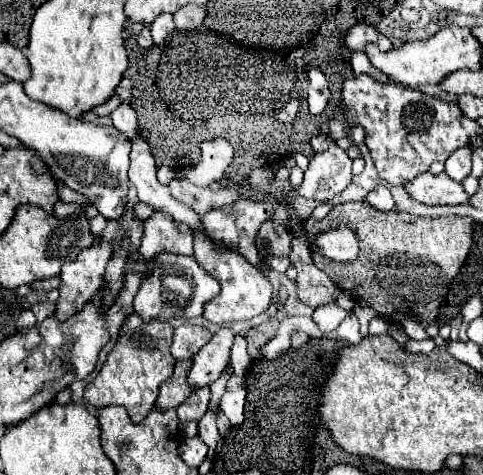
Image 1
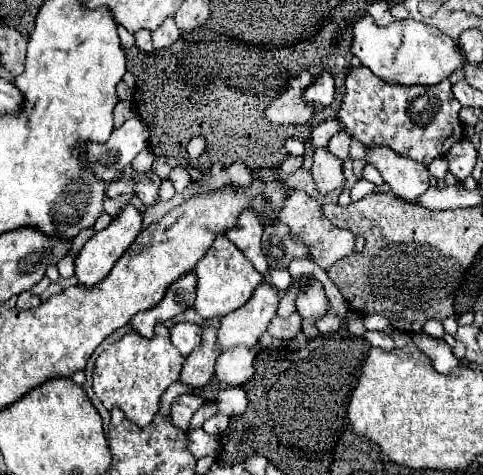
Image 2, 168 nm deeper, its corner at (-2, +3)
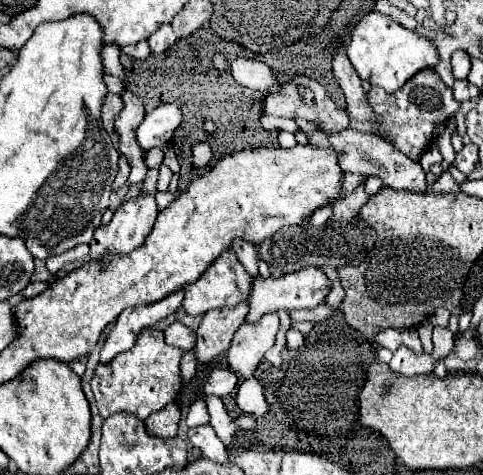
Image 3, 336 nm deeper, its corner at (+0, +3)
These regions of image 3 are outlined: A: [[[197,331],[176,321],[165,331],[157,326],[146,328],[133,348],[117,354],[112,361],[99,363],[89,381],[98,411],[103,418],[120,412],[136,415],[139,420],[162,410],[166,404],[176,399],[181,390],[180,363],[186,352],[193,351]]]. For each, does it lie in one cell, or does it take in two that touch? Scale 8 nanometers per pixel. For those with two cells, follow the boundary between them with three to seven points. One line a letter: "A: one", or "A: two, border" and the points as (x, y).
A: two, border (164, 331), (164, 340), (185, 352)

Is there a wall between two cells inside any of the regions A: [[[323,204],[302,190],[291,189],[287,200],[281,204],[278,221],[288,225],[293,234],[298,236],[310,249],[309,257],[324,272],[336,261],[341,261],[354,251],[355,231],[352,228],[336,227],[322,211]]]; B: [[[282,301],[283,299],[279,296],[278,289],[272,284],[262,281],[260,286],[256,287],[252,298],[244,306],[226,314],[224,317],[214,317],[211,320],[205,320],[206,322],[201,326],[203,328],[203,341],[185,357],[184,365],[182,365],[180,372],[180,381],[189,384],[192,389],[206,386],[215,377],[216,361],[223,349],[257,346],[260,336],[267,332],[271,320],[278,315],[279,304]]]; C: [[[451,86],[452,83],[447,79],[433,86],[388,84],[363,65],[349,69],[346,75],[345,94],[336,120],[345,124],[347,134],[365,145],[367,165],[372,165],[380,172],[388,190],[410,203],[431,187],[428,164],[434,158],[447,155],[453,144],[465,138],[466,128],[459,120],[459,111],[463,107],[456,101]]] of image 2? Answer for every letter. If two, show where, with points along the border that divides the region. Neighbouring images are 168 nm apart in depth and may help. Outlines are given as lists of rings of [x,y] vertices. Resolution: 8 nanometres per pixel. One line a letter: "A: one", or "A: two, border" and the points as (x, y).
A: one
B: two, border (221, 317), (216, 341), (222, 349)
C: two, border (365, 147), (372, 144), (387, 145), (393, 151), (420, 161), (426, 167)

